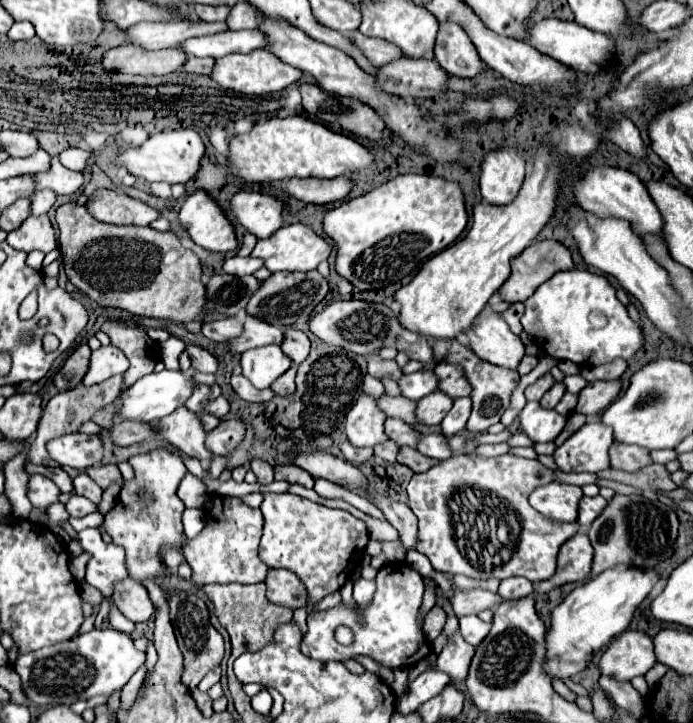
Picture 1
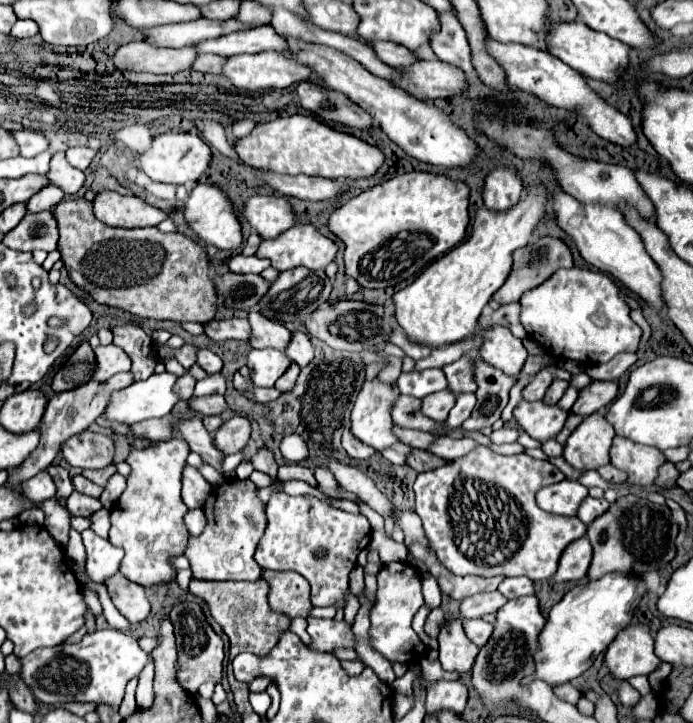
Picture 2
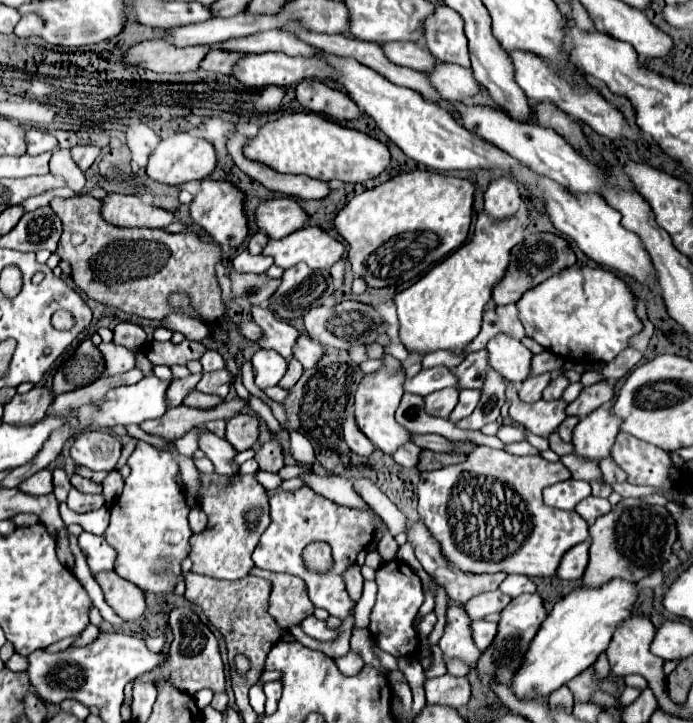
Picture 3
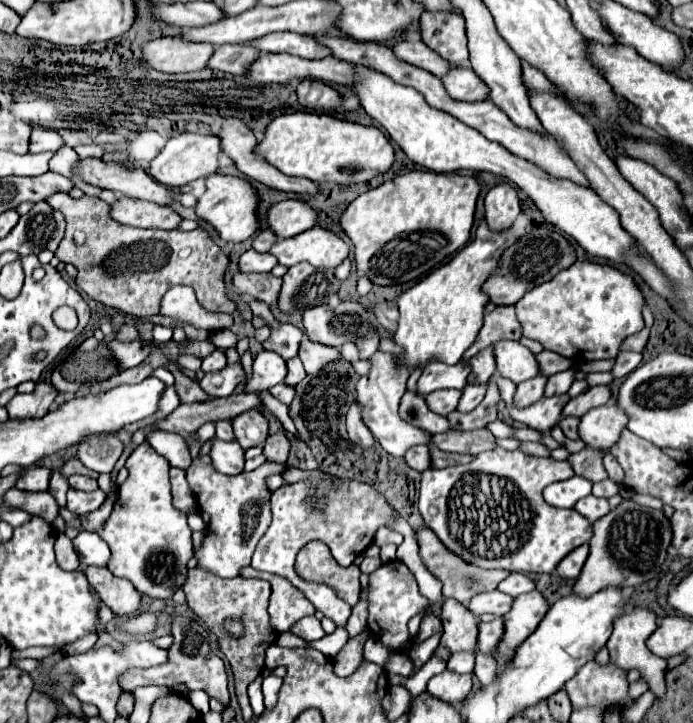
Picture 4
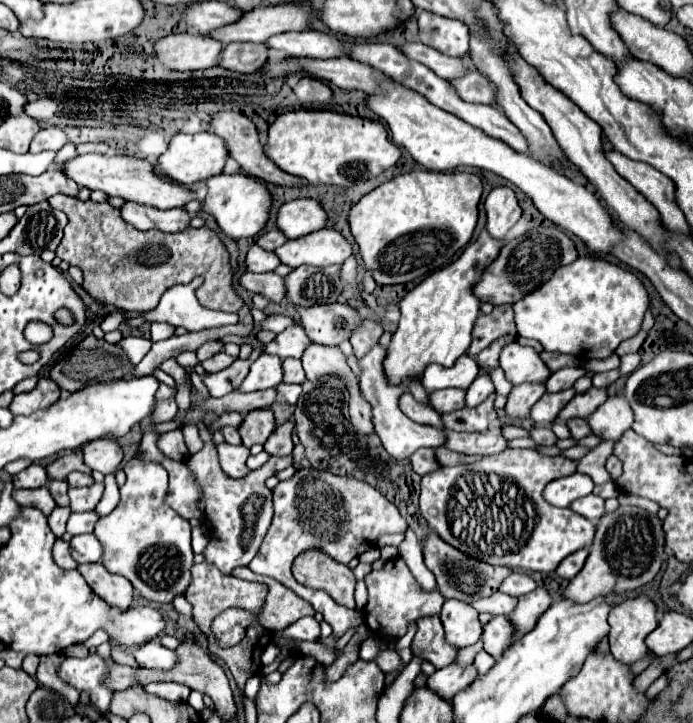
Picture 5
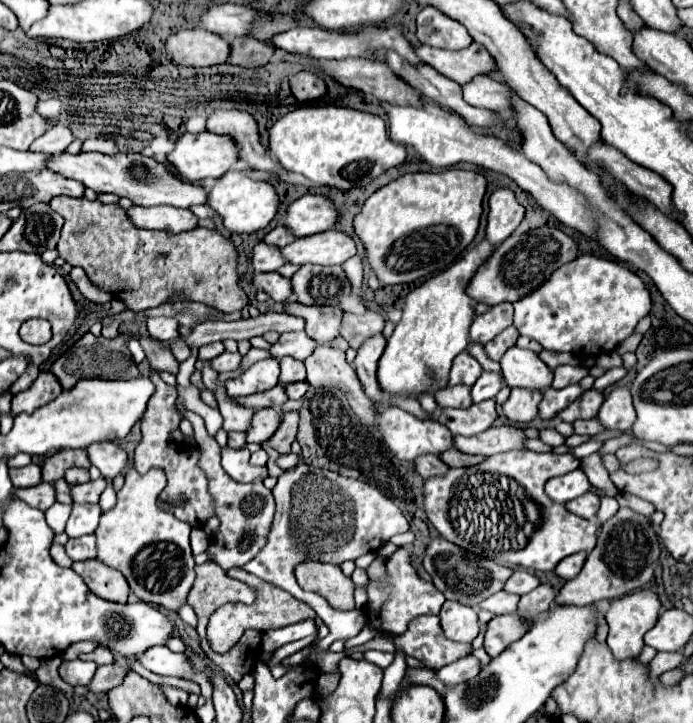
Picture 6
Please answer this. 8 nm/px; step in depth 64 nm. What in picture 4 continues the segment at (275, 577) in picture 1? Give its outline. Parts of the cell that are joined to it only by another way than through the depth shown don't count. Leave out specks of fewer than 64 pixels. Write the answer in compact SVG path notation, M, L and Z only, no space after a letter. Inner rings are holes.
M252 566L242 568L240 576L242 578L262 578L262 580L270 582L272 596L270 596L268 614L270 614L270 620L272 620L272 628L276 628L276 632L286 632L300 618L312 616L312 612L314 612L312 604L288 580L284 580L276 574L258 572Z

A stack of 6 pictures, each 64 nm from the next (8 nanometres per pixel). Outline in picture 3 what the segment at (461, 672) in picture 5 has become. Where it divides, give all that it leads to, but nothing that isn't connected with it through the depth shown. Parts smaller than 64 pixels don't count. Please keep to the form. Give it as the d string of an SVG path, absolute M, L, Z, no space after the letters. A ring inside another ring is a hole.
M444 674L432 678L424 684L428 704L442 704L442 706L464 706L470 698L470 682L466 676L456 678L452 674Z

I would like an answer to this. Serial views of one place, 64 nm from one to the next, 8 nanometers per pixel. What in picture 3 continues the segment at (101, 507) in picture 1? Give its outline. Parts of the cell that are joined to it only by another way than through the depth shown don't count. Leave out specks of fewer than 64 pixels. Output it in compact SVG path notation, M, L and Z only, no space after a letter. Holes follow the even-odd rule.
M112 470L112 472L104 478L104 482L102 482L102 488L104 488L104 490L102 490L102 496L104 496L104 500L106 500L108 504L116 502L118 496L120 496L120 492L122 492L122 486L124 486L124 480L122 480L120 472Z

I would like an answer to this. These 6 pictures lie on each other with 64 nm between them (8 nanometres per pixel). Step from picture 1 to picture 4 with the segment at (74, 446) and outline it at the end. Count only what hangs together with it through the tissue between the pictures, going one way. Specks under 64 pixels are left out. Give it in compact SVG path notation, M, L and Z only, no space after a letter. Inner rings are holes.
M116 434L90 436L78 446L80 462L94 472L112 472L122 454L122 442Z

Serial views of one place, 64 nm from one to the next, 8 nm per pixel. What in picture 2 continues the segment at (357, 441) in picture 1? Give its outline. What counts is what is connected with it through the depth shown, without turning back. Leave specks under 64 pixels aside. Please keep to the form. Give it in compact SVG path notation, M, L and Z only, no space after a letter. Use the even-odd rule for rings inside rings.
M366 380L356 396L352 408L352 432L364 444L376 450L390 448L398 442L392 432L392 406L398 400L398 388L384 384L382 380Z

